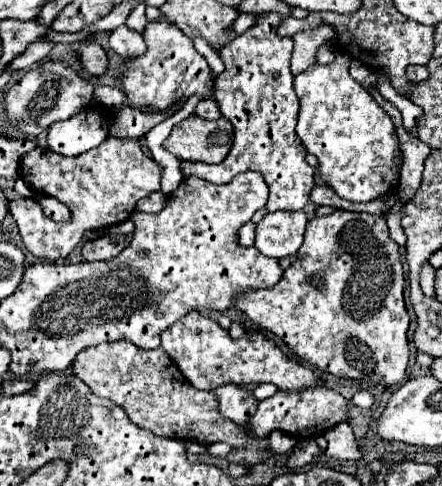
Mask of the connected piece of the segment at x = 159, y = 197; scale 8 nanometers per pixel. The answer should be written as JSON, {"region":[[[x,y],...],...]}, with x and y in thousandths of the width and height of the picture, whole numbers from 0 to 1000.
{"region":[[[346,395],[342,403],[328,403],[319,416],[310,416],[308,434],[351,440],[373,428],[373,416],[378,416],[378,403],[369,395]]]}

